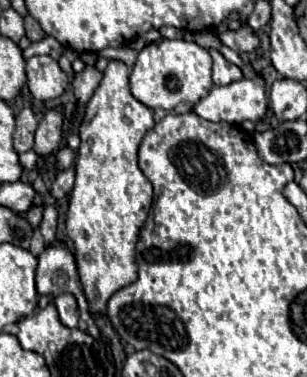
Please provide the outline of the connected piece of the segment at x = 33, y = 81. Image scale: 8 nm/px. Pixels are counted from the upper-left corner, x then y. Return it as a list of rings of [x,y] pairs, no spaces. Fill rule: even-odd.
[[[36,55],[26,61],[28,89],[34,99],[56,99],[64,93],[70,77],[50,55]]]

